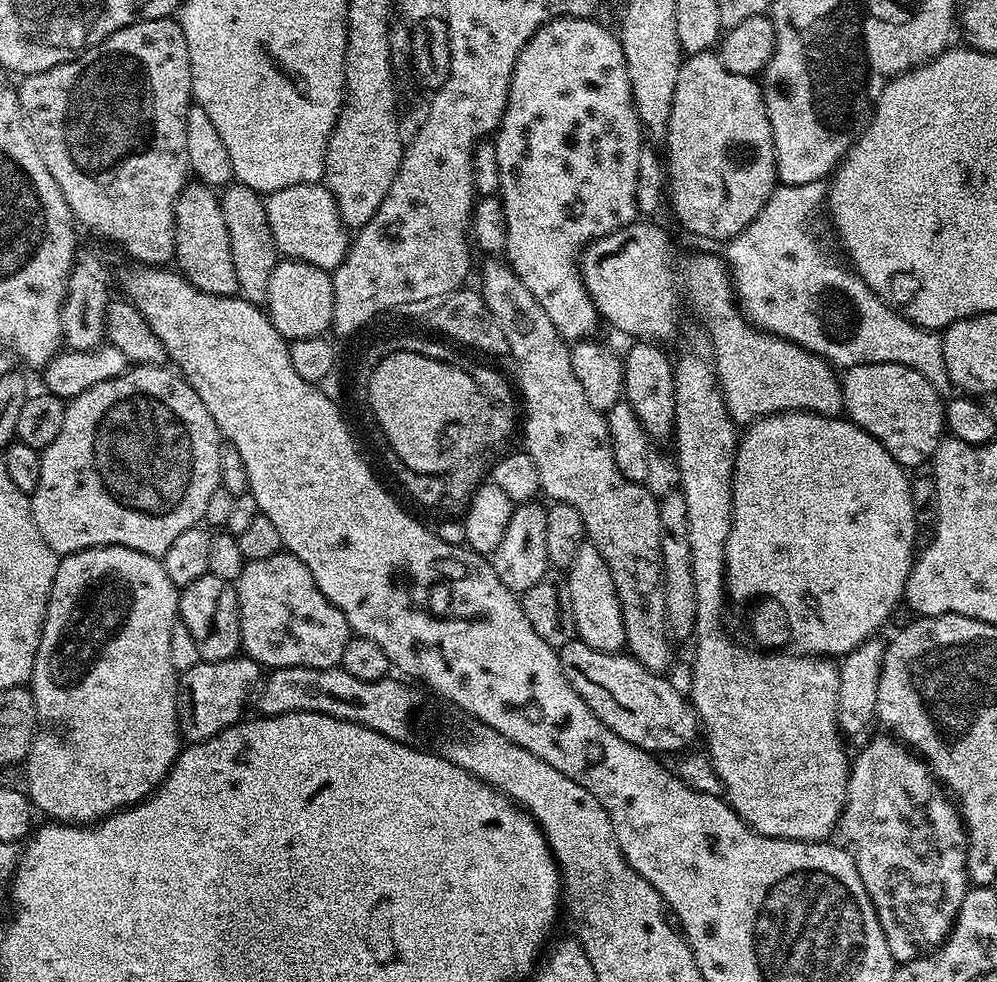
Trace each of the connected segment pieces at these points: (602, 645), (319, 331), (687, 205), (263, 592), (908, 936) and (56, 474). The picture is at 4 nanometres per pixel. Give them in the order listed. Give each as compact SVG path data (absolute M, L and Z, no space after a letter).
M592 543L581 544L578 554L574 554L574 562L570 562L566 569L566 579L570 590L570 606L574 606L574 622L579 640L599 652L619 653L625 647L620 599L614 590L610 566L606 566L602 554L598 554Z
M284 258L277 262L270 274L266 311L280 336L289 342L312 336L323 337L333 327L333 310L332 277L325 269L315 268L301 260Z
M715 51L691 53L681 63L680 73L678 74L678 86L674 86L674 98L672 99L672 109L670 110L670 122L668 123L668 134L666 143L668 143L668 156L666 152L666 180L670 185L670 204L676 211L676 216L680 219L680 224L688 232L693 232L696 236L705 236L708 240L721 240L727 242L732 240L766 206L770 194L778 186L778 177L776 174L776 146L774 144L774 134L770 126L770 118L766 114L766 102L764 101L764 90L759 83L753 81L753 77L743 76L742 74L730 74L726 66L722 66L719 55Z
M281 550L270 558L250 560L241 570L241 576L235 580L236 601L240 611L240 647L243 655L265 669L293 668L334 668L339 665L342 650L350 638L350 629L342 610L338 610L324 597L322 590L314 582L310 570L297 556L287 550Z
M891 742L892 744L868 744L864 749L861 750L860 753L855 753L854 759L850 764L850 771L848 774L848 797L846 798L846 802L844 803L844 813L840 816L840 823L838 825L838 836L841 836L844 841L842 841L843 847L849 854L852 855L852 861L854 862L854 866L858 870L858 874L862 878L862 886L866 886L866 894L870 898L870 902L874 906L874 910L876 911L876 917L878 918L878 922L882 926L882 934L886 938L886 946L890 950L890 954L892 955L893 961L897 965L901 964L909 964L911 960L918 959L919 956L927 956L929 952L934 948L940 947L941 944L944 943L945 938L947 938L952 932L952 928L956 924L956 915L958 914L958 910L962 906L962 900L966 898L966 894L968 893L968 889L970 887L970 881L968 878L968 833L964 831L964 822L960 818L960 813L953 801L949 799L947 795L942 791L941 785L937 783L935 779L927 771L921 770L921 772L916 772L916 764L918 765L918 760L915 755L905 745L899 742Z
M141 364L129 367L122 375L110 378L108 381L98 382L90 386L84 393L67 401L62 418L62 430L58 430L58 438L50 442L40 452L42 474L38 474L38 486L30 493L32 502L32 517L38 526L45 542L57 554L81 552L87 548L104 548L108 544L120 544L130 550L138 550L147 556L162 558L166 550L174 543L174 538L182 534L182 530L197 527L206 514L206 501L210 494L214 494L220 485L220 454L222 451L222 437L216 429L214 418L210 418L210 410L202 406L202 398L194 394L194 390L183 376L177 374L171 367L154 364Z

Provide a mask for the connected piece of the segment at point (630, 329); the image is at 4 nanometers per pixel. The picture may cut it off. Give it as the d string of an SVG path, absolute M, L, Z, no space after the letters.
M633 222L625 228L614 230L602 238L592 241L584 249L578 263L580 277L594 302L601 321L605 325L613 324L620 332L636 336L640 340L665 342L676 332L676 323L680 320L680 303L692 308L692 312L704 323L708 336L712 339L712 356L715 383L720 385L724 396L724 405L732 423L747 426L762 416L772 416L775 412L821 412L824 416L840 416L844 406L844 390L837 369L823 360L818 354L798 346L792 340L780 336L771 336L749 324L740 311L732 277L728 265L719 255L712 252L696 252L693 256L676 256L668 236L656 222Z

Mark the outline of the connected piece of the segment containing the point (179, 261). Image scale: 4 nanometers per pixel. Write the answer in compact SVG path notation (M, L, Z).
M189 182L178 194L174 206L176 223L175 267L198 290L218 296L235 296L240 291L234 274L234 254L230 254L230 234L222 219L219 195L211 187Z

